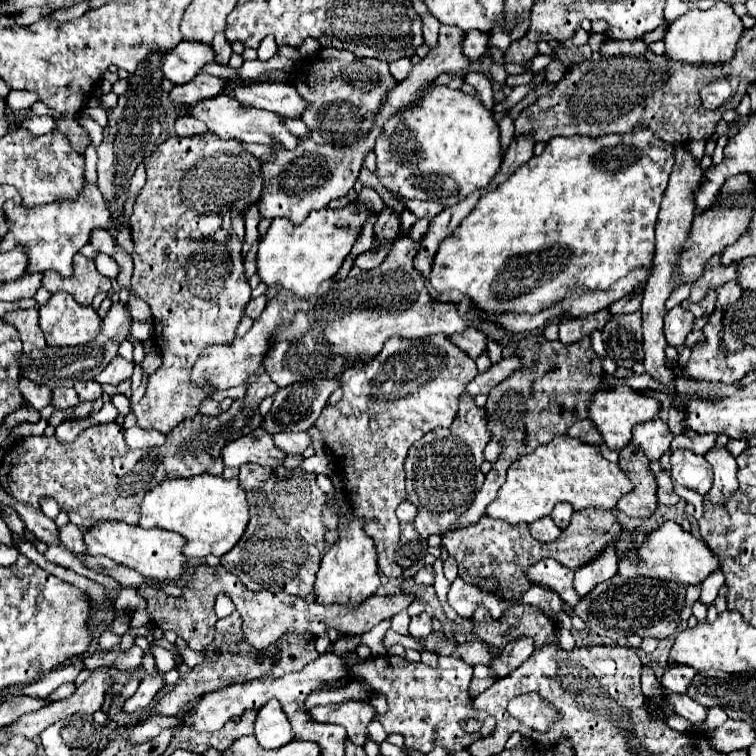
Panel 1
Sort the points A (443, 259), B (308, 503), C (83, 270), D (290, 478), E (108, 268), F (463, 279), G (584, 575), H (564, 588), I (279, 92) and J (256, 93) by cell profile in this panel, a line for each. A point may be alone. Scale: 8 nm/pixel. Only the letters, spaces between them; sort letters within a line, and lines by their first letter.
A F
B D
C
E
G
H
I J

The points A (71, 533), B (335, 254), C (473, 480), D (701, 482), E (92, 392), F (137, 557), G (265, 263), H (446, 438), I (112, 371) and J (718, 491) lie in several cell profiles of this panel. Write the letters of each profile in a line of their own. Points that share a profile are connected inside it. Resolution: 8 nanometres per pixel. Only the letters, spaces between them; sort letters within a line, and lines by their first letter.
A
B G
C H
D
E
F
I
J

